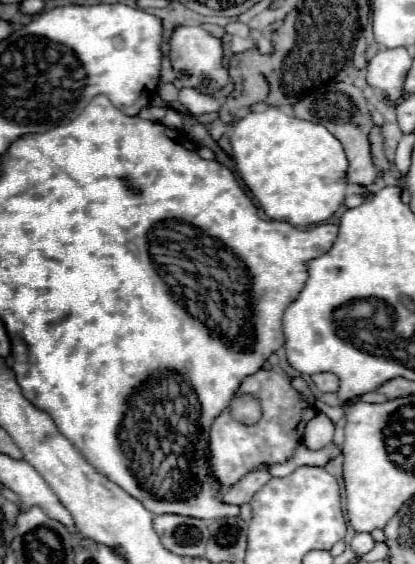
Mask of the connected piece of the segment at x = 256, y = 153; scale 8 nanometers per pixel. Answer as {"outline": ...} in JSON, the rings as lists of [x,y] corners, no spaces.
{"outline":[[[267,107],[265,111],[247,113],[233,125],[231,147],[237,171],[271,219],[309,227],[325,223],[343,205],[347,157],[339,139],[323,125]]]}

